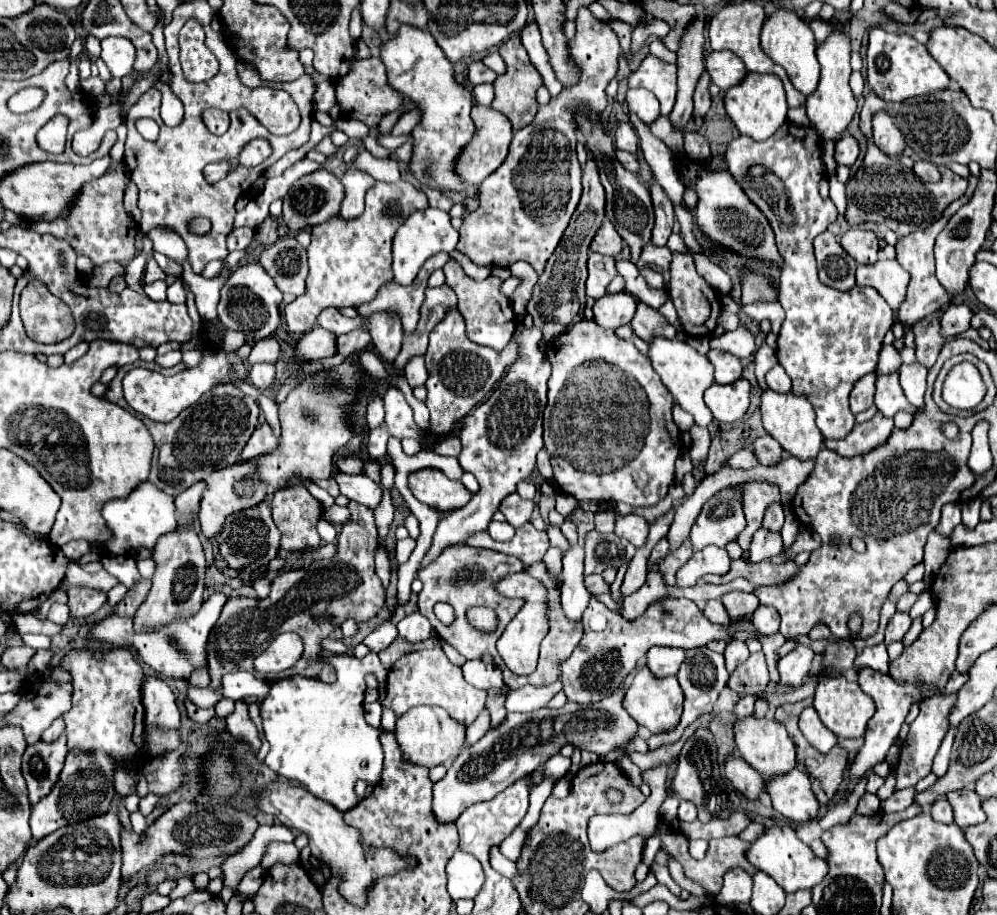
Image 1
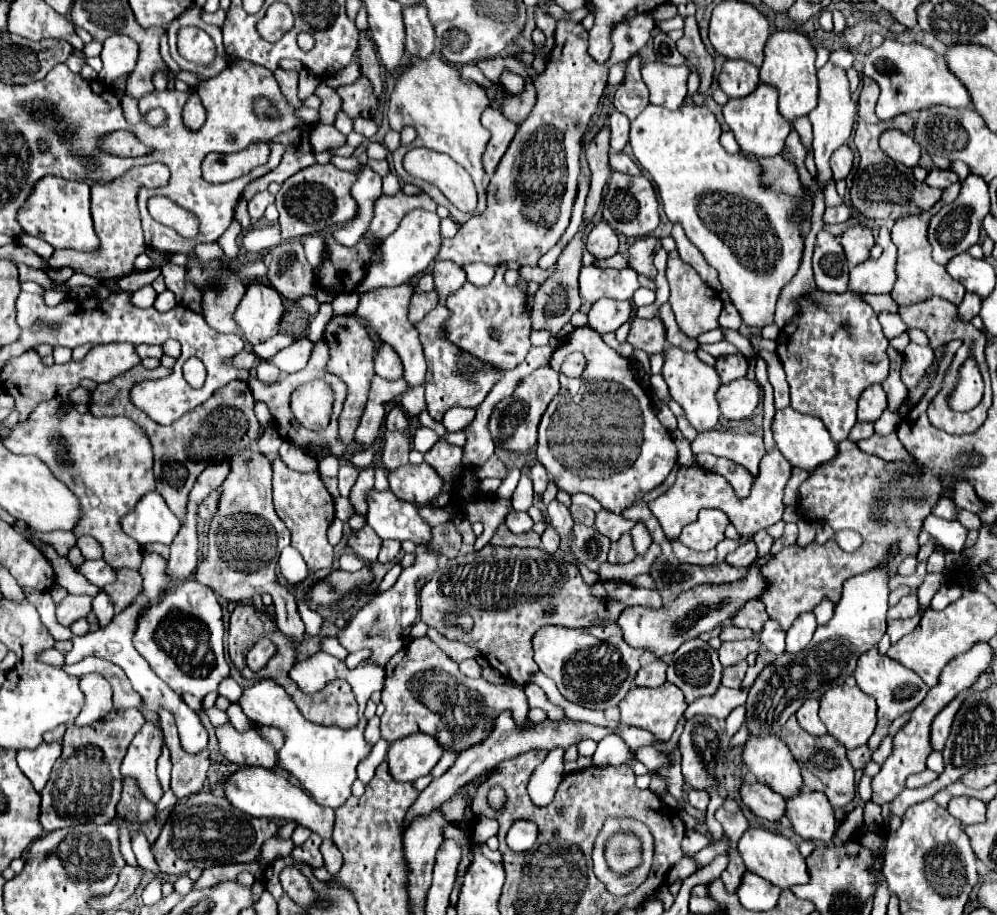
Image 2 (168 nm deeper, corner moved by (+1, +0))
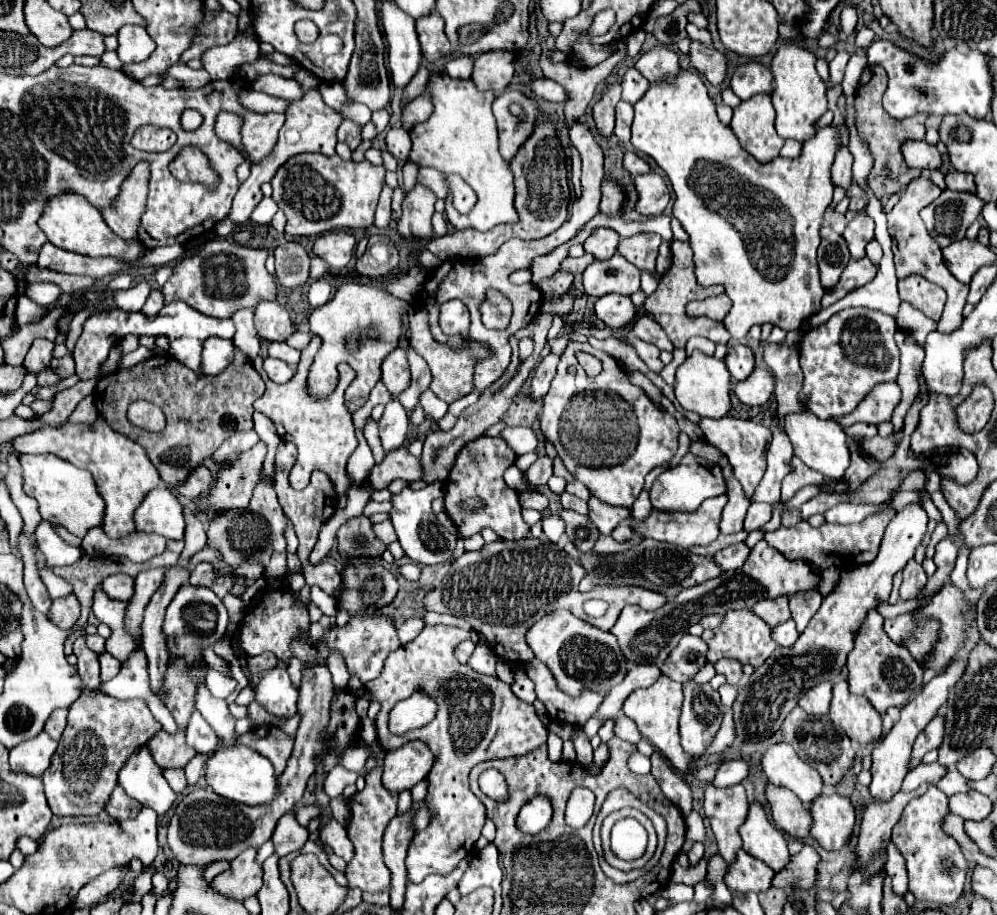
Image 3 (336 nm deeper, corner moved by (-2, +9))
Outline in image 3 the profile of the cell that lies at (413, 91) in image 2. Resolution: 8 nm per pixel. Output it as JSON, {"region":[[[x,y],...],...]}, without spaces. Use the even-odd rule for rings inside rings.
{"region":[[[445,70],[429,74],[429,82],[425,86],[425,92],[429,92],[429,96],[431,96],[433,114],[429,116],[427,122],[417,124],[409,130],[411,142],[413,142],[411,152],[409,152],[409,162],[417,164],[419,168],[435,168],[445,176],[455,172],[467,184],[471,184],[471,188],[479,196],[479,202],[475,204],[475,208],[469,214],[459,214],[453,206],[453,198],[447,198],[445,200],[445,214],[447,214],[449,224],[453,228],[475,228],[475,230],[487,232],[497,224],[515,222],[517,212],[513,208],[513,174],[509,170],[509,164],[499,154],[497,126],[495,126],[495,118],[493,118],[493,112],[491,112],[491,104],[495,100],[495,94],[493,92],[479,92],[473,80],[455,80]]]}

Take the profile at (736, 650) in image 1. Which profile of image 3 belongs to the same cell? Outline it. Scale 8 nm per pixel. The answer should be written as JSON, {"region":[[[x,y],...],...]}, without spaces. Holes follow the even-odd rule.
{"region":[[[737,610],[731,614],[725,614],[723,624],[715,630],[715,636],[709,640],[709,662],[717,662],[721,658],[739,658],[743,664],[761,666],[771,652],[777,648],[777,644],[771,640],[771,626],[767,626],[759,616],[755,616],[751,610]]]}

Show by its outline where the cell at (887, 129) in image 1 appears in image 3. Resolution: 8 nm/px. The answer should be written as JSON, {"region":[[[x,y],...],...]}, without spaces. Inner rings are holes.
{"region":[[[905,140],[901,146],[901,152],[905,156],[907,166],[911,168],[941,168],[943,166],[943,158],[939,154],[939,150],[931,144],[927,144],[925,140]]]}

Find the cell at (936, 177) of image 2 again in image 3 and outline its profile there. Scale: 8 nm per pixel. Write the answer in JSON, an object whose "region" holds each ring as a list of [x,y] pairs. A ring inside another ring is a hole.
{"region":[[[949,168],[945,172],[945,184],[951,190],[975,190],[975,182],[973,182],[971,174],[959,172],[959,170],[953,170],[953,168]]]}

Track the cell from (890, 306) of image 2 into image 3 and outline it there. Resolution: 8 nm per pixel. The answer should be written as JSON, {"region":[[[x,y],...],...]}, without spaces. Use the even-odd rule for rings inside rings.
{"region":[[[789,138],[789,140],[785,140],[785,146],[781,148],[779,155],[783,158],[797,158],[801,154],[801,148],[803,148],[803,144],[797,144],[793,138]]]}

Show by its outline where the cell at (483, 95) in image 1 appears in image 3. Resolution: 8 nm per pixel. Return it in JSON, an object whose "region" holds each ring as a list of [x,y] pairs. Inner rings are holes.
{"region":[[[457,56],[457,58],[451,58],[447,62],[447,74],[455,80],[467,80],[473,72],[473,62],[475,58],[473,56]]]}

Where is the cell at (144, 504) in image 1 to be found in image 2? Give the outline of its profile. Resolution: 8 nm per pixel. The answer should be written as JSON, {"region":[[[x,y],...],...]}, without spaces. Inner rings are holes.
{"region":[[[156,491],[146,493],[136,509],[122,519],[122,529],[142,547],[152,543],[170,545],[180,525],[182,523],[172,515],[172,511],[168,511],[168,505]]]}

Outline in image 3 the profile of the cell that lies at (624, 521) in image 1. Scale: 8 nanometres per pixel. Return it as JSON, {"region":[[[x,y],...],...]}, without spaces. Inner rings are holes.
{"region":[[[591,498],[591,500],[589,500],[589,518],[591,518],[591,522],[595,522],[595,526],[599,528],[599,532],[601,532],[603,536],[611,534],[613,528],[615,528],[619,522],[627,520],[629,516],[631,516],[631,512],[629,512],[627,508],[609,506],[609,504],[605,504],[605,502],[597,500],[597,498]]]}

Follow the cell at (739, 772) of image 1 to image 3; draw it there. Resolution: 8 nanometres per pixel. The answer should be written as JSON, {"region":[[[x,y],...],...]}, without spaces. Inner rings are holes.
{"region":[[[775,784],[765,786],[765,796],[771,808],[771,818],[775,826],[795,838],[809,836],[811,826],[811,814],[807,806],[791,794],[791,790]]]}

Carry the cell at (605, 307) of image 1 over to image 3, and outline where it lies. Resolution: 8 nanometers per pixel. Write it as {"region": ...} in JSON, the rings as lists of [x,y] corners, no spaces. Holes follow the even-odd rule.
{"region":[[[605,294],[603,298],[599,298],[595,302],[595,314],[603,320],[605,326],[621,328],[621,326],[629,324],[635,318],[637,308],[633,306],[629,296]]]}

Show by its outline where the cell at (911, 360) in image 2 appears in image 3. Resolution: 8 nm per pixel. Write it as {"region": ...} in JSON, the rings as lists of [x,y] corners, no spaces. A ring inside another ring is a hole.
{"region":[[[901,302],[901,308],[899,308],[899,314],[895,316],[897,320],[897,326],[907,330],[911,334],[911,338],[923,346],[925,344],[925,336],[935,330],[935,322],[931,322],[931,318],[927,318],[923,312],[911,308],[907,302]]]}

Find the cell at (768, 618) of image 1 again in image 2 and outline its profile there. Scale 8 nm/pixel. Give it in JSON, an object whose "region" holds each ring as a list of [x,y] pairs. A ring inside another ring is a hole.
{"region":[[[772,619],[766,621],[764,629],[760,631],[760,641],[762,641],[762,645],[764,645],[770,653],[780,655],[780,653],[784,653],[784,649],[786,649],[784,639],[786,639],[786,633],[780,629],[780,625],[778,625],[776,621],[772,621]]]}

